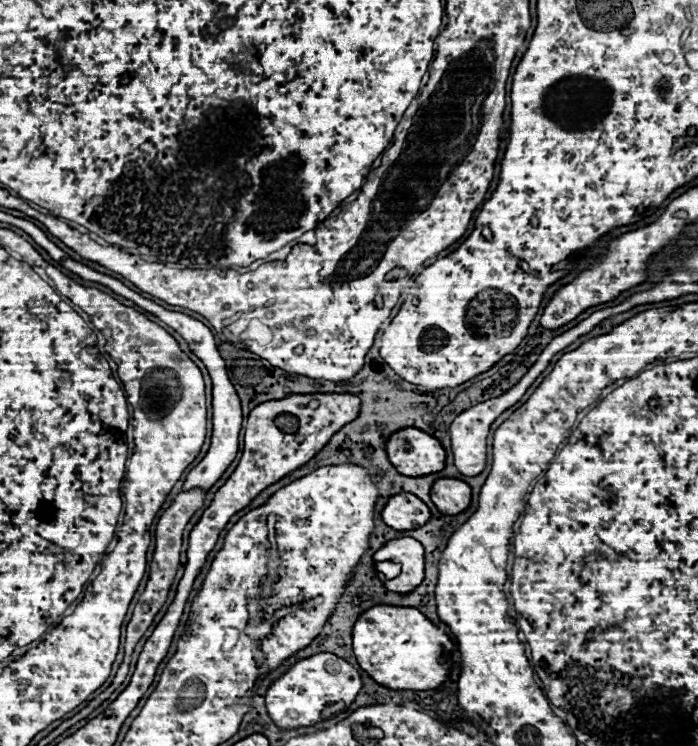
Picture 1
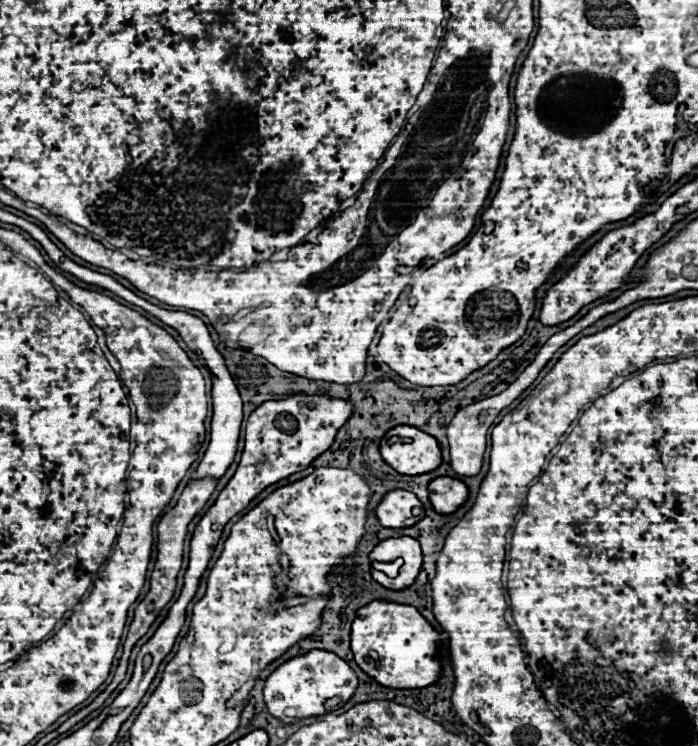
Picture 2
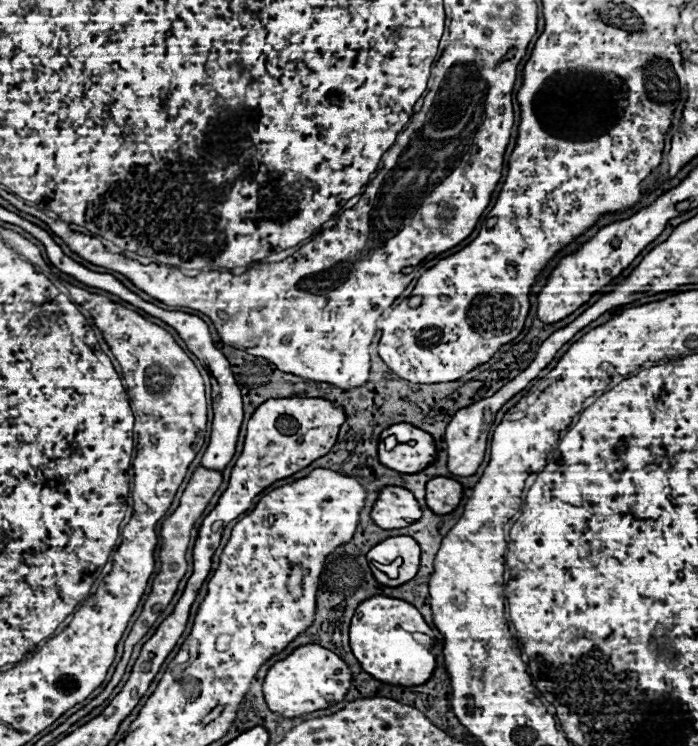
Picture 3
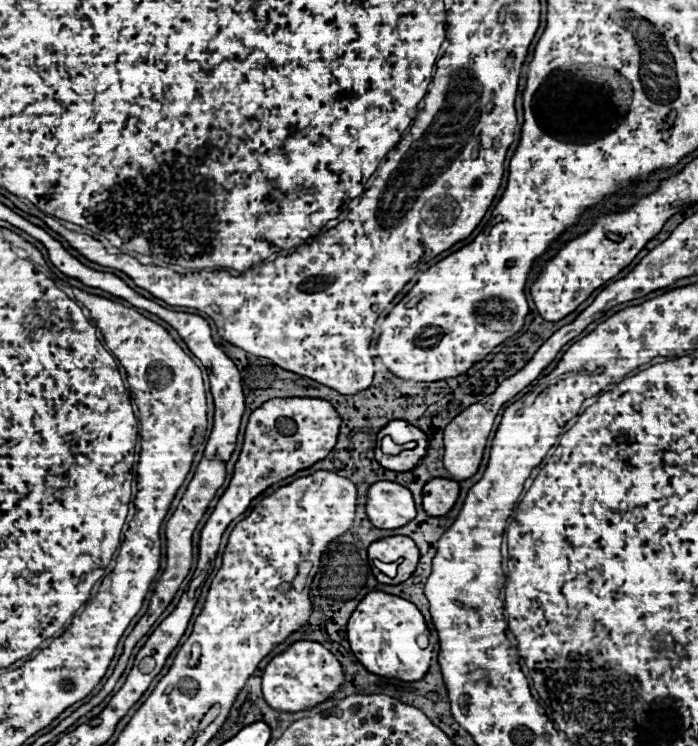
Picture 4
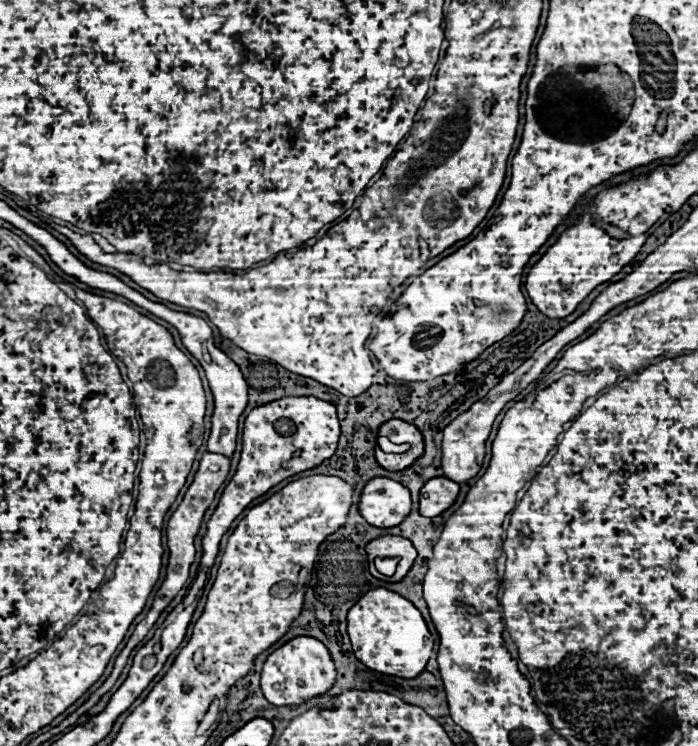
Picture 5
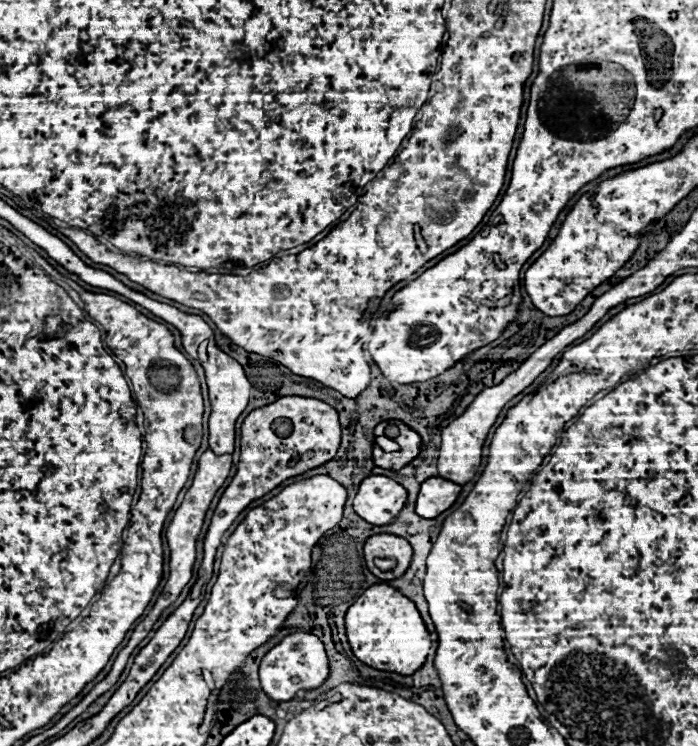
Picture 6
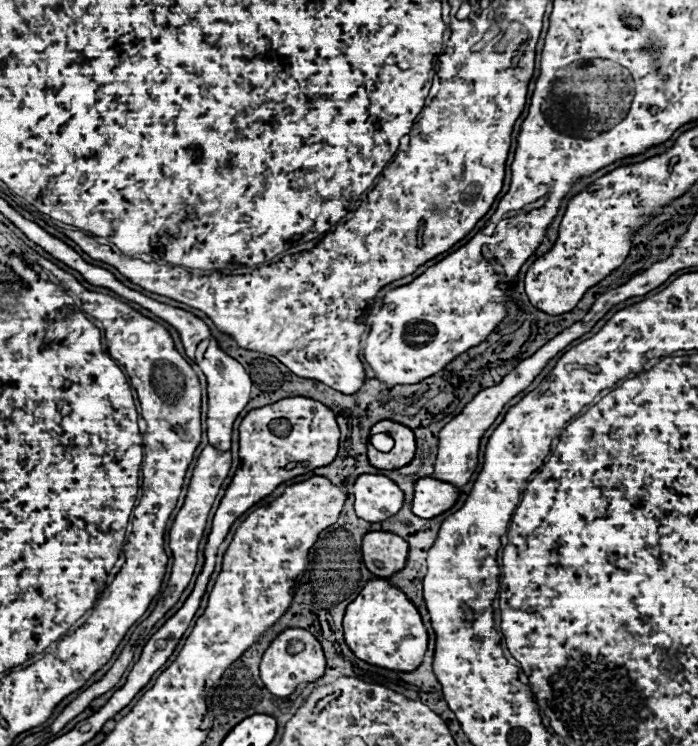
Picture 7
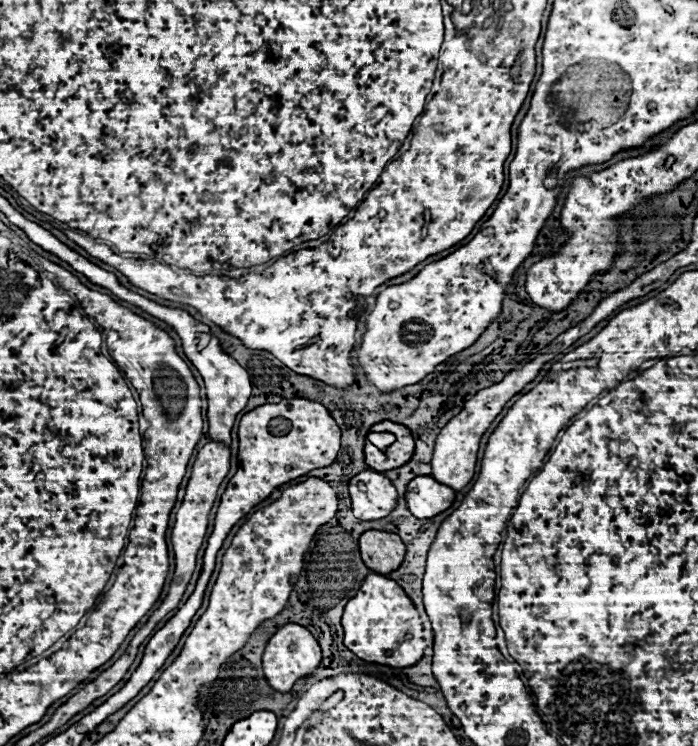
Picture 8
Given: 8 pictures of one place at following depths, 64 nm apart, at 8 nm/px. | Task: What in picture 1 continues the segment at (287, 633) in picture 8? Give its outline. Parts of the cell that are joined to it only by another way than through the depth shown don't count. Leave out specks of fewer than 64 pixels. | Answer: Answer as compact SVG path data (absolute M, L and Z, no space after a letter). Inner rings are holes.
M322 652L296 662L284 676L280 676L266 692L266 708L270 718L276 722L280 730L314 726L316 722L322 720L326 710L340 712L348 708L358 696L360 688L362 680L352 664L334 654ZM332 706L336 706L336 710Z

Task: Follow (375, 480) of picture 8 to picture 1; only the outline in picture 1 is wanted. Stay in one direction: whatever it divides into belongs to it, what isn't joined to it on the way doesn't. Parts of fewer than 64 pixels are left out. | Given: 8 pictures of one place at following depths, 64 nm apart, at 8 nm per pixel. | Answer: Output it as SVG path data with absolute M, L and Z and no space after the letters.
M410 492L396 494L382 510L382 520L394 530L416 530L430 520L428 506Z

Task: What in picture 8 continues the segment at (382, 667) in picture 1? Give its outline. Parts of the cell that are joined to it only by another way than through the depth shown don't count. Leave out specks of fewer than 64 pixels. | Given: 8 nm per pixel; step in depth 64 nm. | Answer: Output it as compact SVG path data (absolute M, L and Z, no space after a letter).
M370 574L362 582L358 594L346 604L344 616L344 644L362 660L386 666L414 666L424 654L424 628L412 600L390 578Z

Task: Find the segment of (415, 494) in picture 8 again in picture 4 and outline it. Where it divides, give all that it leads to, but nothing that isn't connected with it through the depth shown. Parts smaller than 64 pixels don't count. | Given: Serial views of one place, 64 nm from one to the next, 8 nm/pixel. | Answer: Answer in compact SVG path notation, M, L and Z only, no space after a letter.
M434 478L424 486L424 510L430 516L444 516L452 510L460 494L460 484L450 478Z

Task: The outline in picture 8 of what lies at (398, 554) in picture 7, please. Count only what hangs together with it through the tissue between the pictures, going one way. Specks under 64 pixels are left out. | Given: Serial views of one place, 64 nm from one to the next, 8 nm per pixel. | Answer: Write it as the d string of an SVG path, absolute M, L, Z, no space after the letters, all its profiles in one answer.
M366 530L360 536L360 554L364 564L376 574L390 574L398 570L404 560L406 546L398 534Z

